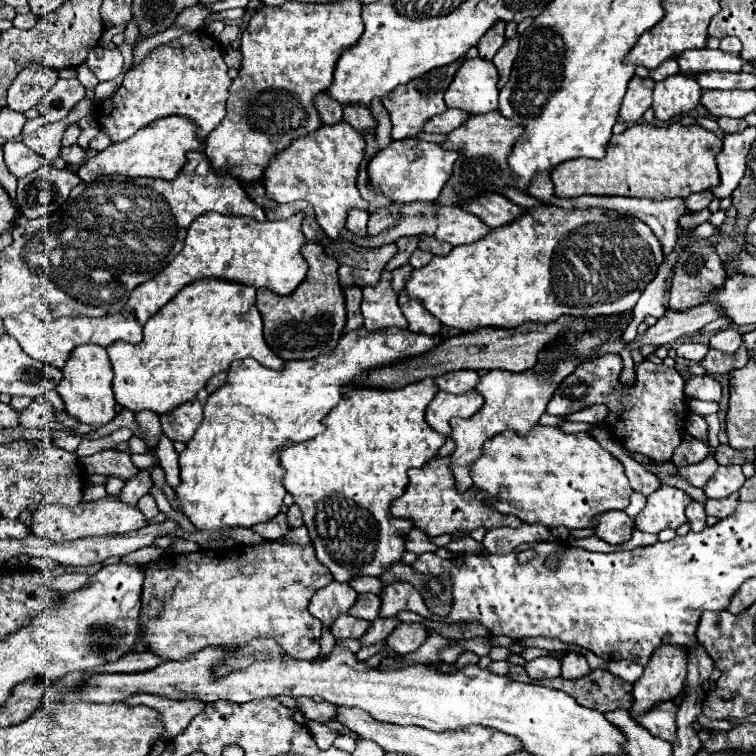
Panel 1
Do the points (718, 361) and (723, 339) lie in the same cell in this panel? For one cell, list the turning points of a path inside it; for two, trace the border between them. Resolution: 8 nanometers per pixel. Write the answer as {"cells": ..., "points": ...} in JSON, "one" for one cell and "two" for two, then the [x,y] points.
{"cells":"two","points":[[711,349],[720,350],[720,352],[730,355],[737,352],[743,343]]}

